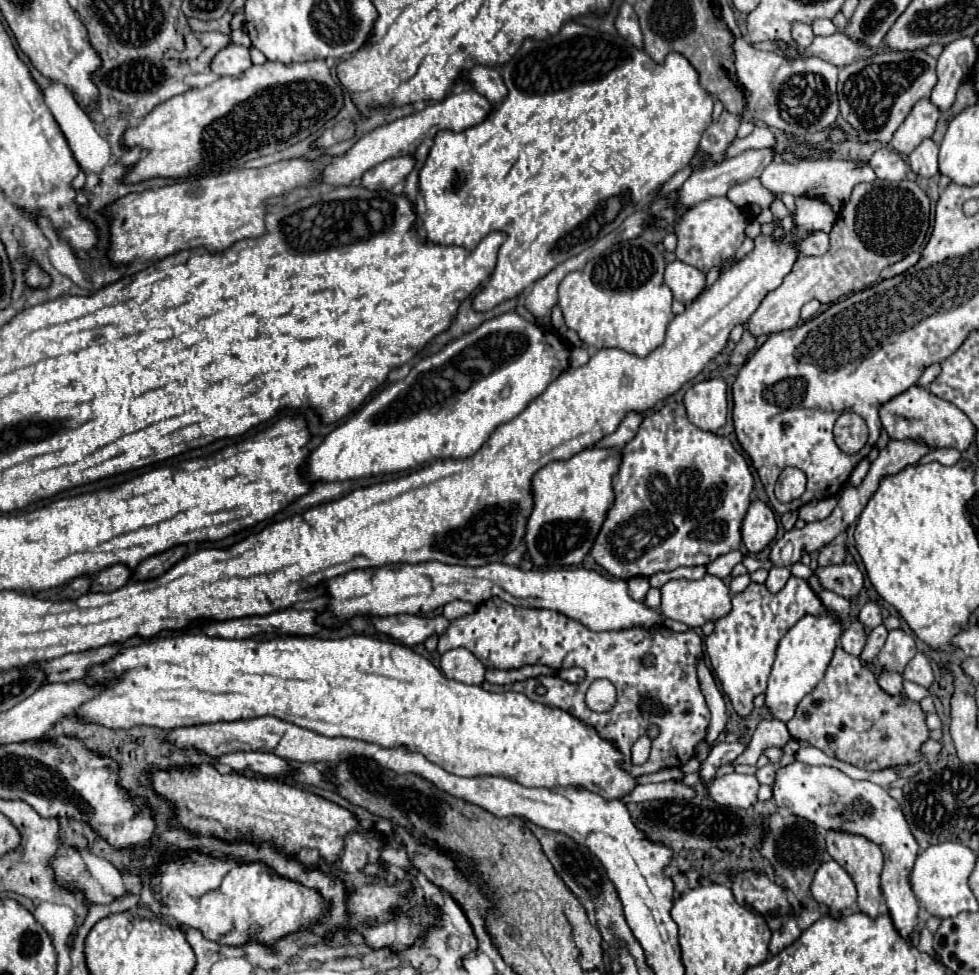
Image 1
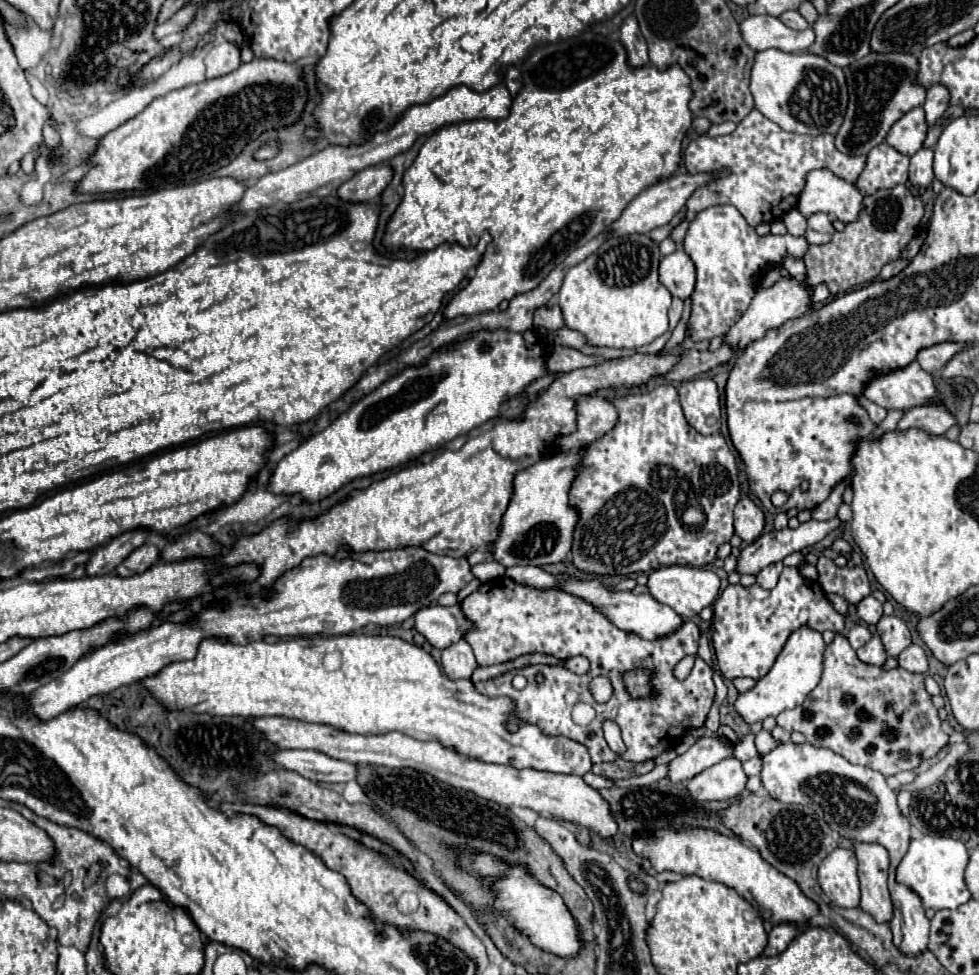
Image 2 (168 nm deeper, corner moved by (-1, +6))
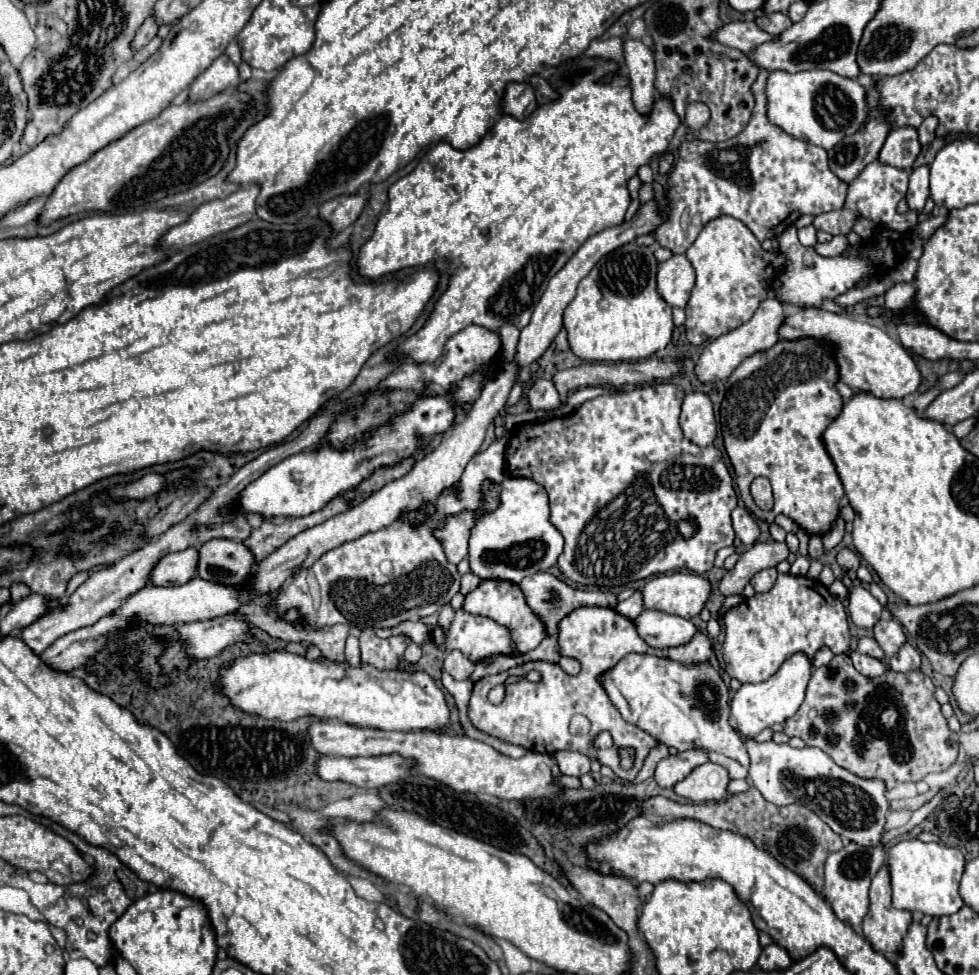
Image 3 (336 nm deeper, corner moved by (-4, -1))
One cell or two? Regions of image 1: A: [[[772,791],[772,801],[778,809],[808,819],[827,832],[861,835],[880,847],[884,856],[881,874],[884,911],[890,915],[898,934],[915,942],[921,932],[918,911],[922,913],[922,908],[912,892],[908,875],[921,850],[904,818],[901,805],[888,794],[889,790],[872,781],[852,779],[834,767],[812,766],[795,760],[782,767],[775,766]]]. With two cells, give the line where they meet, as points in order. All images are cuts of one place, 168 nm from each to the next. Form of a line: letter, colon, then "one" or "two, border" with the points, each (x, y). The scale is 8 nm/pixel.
A: one

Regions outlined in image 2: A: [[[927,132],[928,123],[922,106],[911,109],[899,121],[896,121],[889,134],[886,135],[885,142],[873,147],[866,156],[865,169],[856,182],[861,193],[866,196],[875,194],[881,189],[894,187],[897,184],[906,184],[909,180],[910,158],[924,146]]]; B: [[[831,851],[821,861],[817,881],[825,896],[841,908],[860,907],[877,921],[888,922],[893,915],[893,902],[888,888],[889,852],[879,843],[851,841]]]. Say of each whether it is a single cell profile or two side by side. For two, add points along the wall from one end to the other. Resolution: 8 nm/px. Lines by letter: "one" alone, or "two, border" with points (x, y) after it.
A: two, border (885, 142), (897, 149), (909, 158)
B: two, border (849, 845), (856, 861), (859, 884), (858, 905)

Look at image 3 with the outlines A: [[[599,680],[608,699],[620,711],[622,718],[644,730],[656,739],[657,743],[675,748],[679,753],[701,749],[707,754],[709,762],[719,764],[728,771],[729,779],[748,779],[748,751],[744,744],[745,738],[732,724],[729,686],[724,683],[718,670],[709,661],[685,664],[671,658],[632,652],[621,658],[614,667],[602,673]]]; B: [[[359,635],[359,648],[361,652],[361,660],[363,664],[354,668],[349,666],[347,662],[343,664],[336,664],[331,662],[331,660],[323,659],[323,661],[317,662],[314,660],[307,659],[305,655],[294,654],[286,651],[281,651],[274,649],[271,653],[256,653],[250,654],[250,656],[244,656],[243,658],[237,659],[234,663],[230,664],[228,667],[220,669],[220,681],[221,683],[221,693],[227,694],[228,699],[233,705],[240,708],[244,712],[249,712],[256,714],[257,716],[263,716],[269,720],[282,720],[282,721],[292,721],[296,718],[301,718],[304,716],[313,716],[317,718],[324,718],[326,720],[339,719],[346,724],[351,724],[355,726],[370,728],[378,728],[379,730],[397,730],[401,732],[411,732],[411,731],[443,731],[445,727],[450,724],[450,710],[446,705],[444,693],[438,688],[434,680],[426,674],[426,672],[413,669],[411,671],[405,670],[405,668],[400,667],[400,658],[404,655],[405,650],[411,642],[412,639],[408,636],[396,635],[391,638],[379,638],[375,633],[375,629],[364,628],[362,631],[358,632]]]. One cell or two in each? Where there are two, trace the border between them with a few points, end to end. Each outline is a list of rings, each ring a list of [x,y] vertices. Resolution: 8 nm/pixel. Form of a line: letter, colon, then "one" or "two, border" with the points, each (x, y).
A: one
B: two, border (363, 664), (369, 663), (380, 670), (395, 670), (400, 667)

